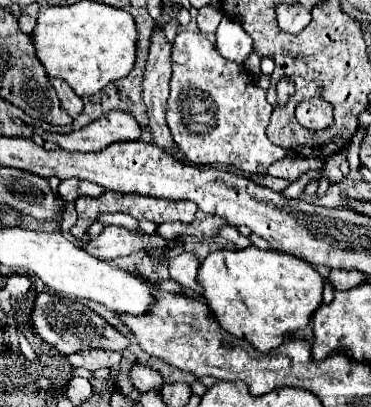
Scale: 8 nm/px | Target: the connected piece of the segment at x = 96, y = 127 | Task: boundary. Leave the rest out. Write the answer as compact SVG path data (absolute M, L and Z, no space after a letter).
M110 111L100 119L88 123L86 127L66 135L42 133L44 141L56 143L64 151L80 151L80 153L100 151L118 141L138 141L140 135L142 135L140 123L134 119L134 115L126 111Z

